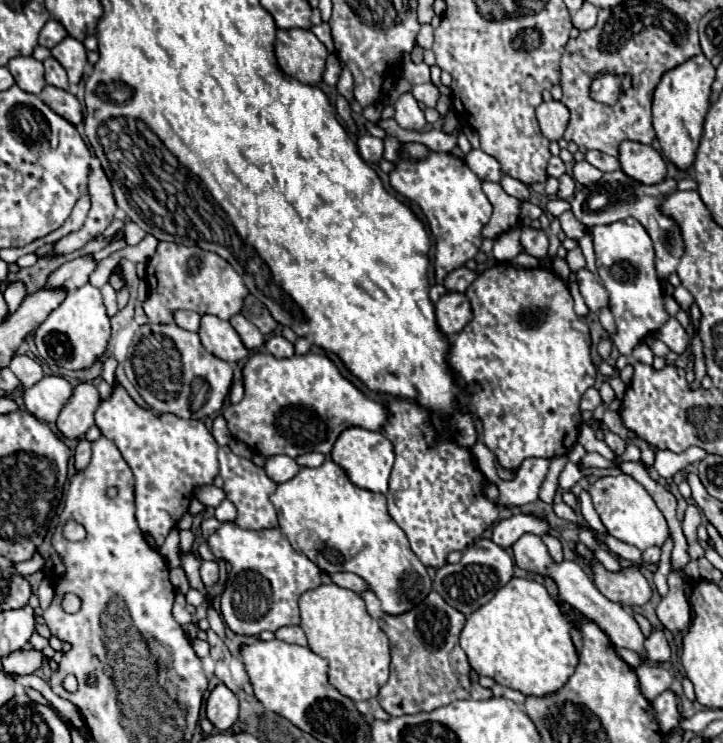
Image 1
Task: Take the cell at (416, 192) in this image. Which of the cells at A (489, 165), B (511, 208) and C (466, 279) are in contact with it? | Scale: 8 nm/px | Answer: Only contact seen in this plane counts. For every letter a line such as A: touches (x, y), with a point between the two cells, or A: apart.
A: touches (472, 170)
B: touches (491, 208)
C: touches (450, 271)

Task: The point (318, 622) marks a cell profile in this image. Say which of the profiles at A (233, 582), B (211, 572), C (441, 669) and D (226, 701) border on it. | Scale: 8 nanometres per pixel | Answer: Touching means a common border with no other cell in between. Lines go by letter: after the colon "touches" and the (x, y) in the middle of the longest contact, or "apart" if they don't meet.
A: touches (298, 599)
B: apart
C: touches (386, 636)
D: apart

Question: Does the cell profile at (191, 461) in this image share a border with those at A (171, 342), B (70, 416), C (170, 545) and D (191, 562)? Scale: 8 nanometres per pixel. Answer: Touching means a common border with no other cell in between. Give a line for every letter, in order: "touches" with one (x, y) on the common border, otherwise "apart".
A: touches (175, 414)
B: touches (95, 411)
C: touches (166, 537)
D: apart

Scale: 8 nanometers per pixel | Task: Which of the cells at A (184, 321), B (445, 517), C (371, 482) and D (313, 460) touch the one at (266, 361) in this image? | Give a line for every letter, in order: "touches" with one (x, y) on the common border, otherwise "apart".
A: apart
B: touches (386, 417)
C: touches (352, 426)
D: touches (312, 451)

